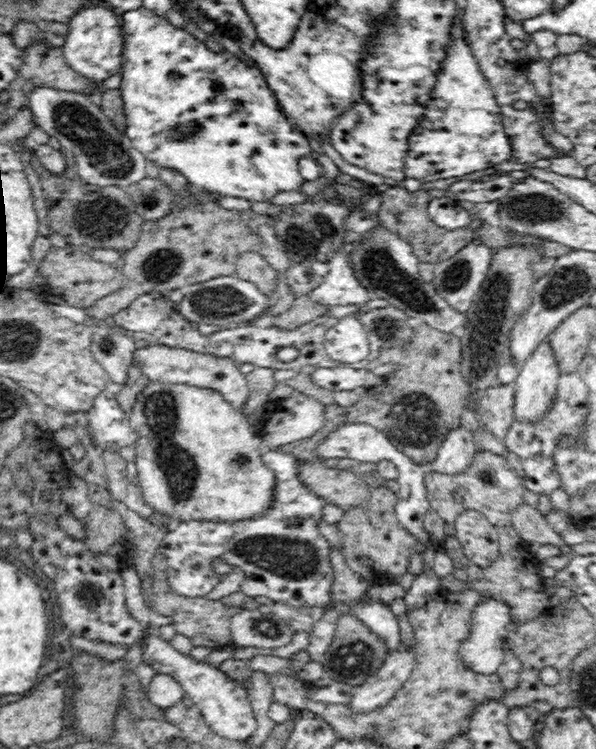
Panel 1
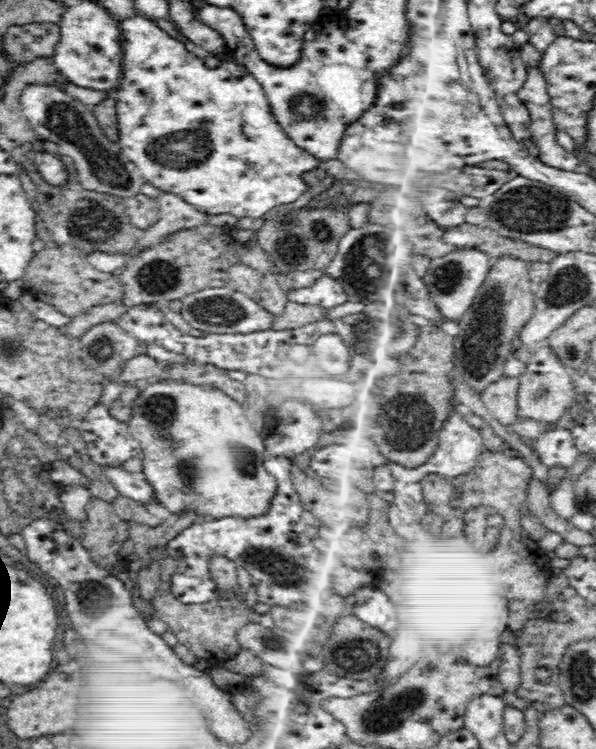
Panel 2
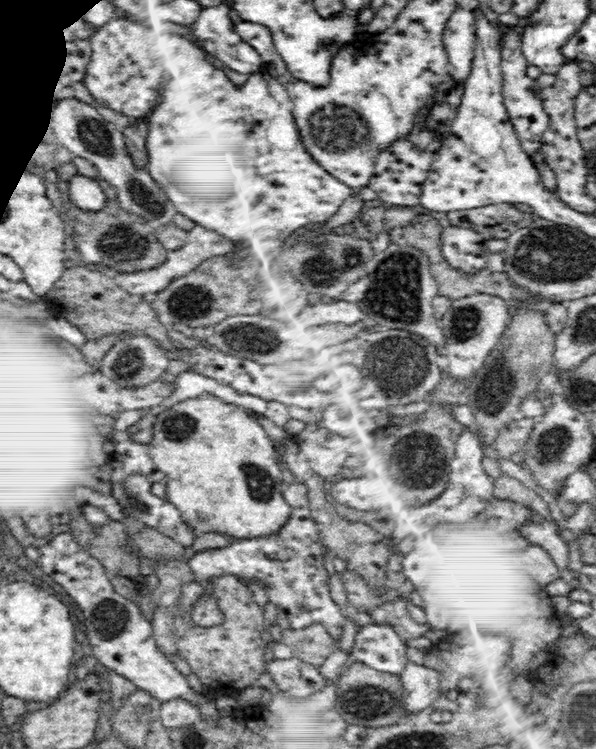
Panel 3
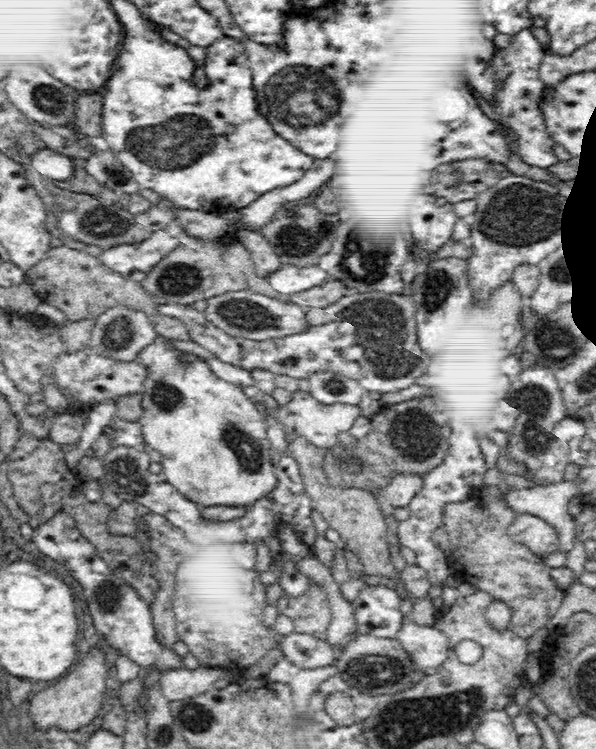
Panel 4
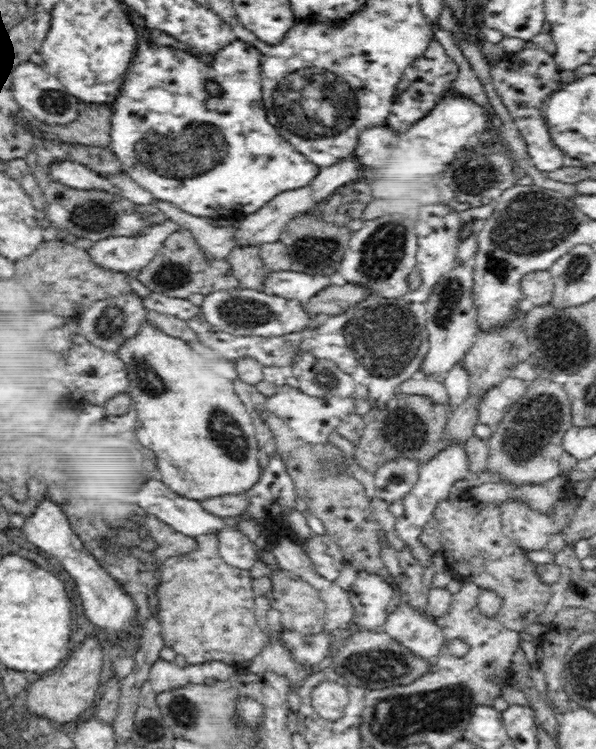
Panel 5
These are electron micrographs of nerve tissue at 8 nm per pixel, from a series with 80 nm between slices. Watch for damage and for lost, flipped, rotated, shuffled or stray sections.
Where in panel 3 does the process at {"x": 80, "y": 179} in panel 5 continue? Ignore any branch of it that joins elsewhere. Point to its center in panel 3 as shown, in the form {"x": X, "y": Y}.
{"x": 85, "y": 192}

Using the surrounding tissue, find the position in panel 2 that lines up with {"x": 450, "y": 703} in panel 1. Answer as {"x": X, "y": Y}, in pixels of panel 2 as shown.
{"x": 448, "y": 698}

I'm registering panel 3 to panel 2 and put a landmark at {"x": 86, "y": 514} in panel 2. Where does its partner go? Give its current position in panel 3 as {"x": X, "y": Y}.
{"x": 104, "y": 534}

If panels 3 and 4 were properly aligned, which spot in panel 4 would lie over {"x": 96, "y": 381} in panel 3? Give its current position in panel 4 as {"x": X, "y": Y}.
{"x": 84, "y": 360}

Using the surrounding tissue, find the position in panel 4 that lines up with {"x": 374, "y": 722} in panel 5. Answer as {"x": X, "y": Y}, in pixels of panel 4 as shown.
{"x": 384, "y": 728}

